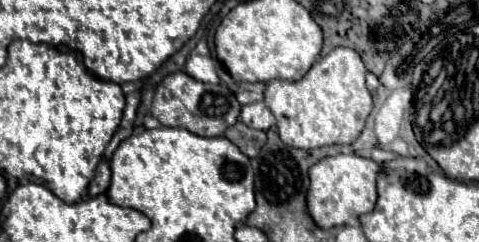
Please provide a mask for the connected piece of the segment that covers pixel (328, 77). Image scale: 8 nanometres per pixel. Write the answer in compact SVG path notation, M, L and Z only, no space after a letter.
M337 47L321 57L301 81L269 81L265 89L265 105L277 119L281 141L297 149L353 143L363 131L373 107L371 93L365 87L365 75L367 69L361 57L353 49Z

